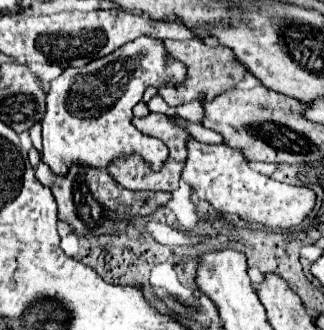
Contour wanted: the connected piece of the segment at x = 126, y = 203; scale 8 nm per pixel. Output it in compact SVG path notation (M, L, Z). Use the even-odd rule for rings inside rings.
M38 164L36 178L48 186L58 204L58 220L70 224L74 234L90 236L90 234L112 234L114 230L138 220L146 218L158 208L166 206L172 198L170 192L152 192L152 190L126 190L118 182L108 176L106 170L86 168L86 166L72 166L66 176L54 176L46 164Z

